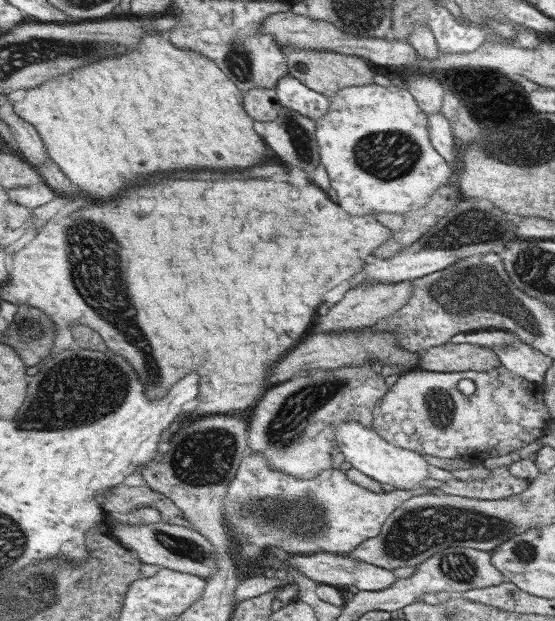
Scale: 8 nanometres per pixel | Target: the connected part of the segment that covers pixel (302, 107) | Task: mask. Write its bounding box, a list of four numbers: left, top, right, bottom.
[273,74,327,120]

